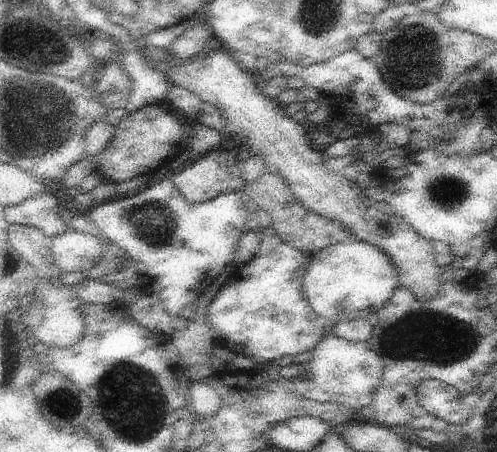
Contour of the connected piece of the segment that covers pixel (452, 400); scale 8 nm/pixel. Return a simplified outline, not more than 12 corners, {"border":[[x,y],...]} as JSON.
{"border":[[438,379],[416,392],[424,410],[466,424],[480,398]]}

